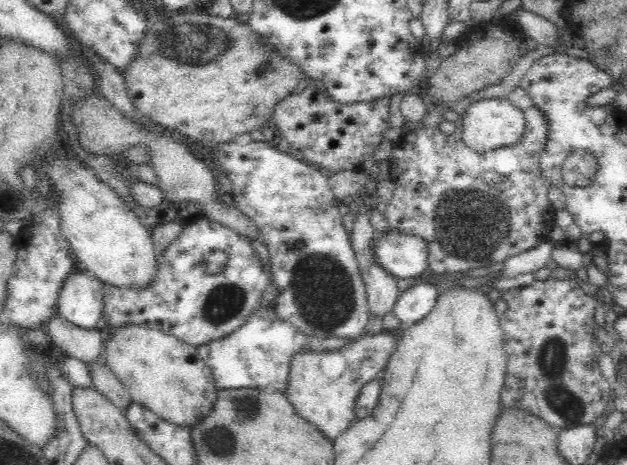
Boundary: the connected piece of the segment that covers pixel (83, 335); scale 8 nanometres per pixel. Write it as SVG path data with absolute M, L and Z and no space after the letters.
M55 315L45 327L49 341L57 344L64 355L75 358L86 365L104 357L103 341L99 329L80 328L70 321Z

